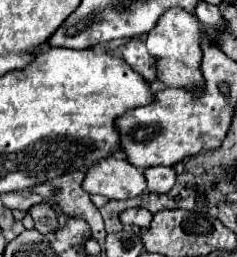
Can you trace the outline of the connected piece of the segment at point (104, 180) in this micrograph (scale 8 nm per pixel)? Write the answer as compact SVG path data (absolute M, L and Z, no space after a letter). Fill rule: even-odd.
M107 158L89 168L83 188L89 194L101 194L109 200L127 200L141 196L147 190L147 182L141 170L131 166L125 158Z

